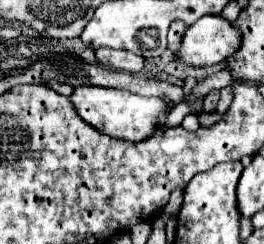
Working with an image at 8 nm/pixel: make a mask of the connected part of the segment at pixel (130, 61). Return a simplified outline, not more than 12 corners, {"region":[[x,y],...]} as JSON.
{"region":[[99,48],[97,60],[113,70],[139,74],[143,58],[113,48]]}

